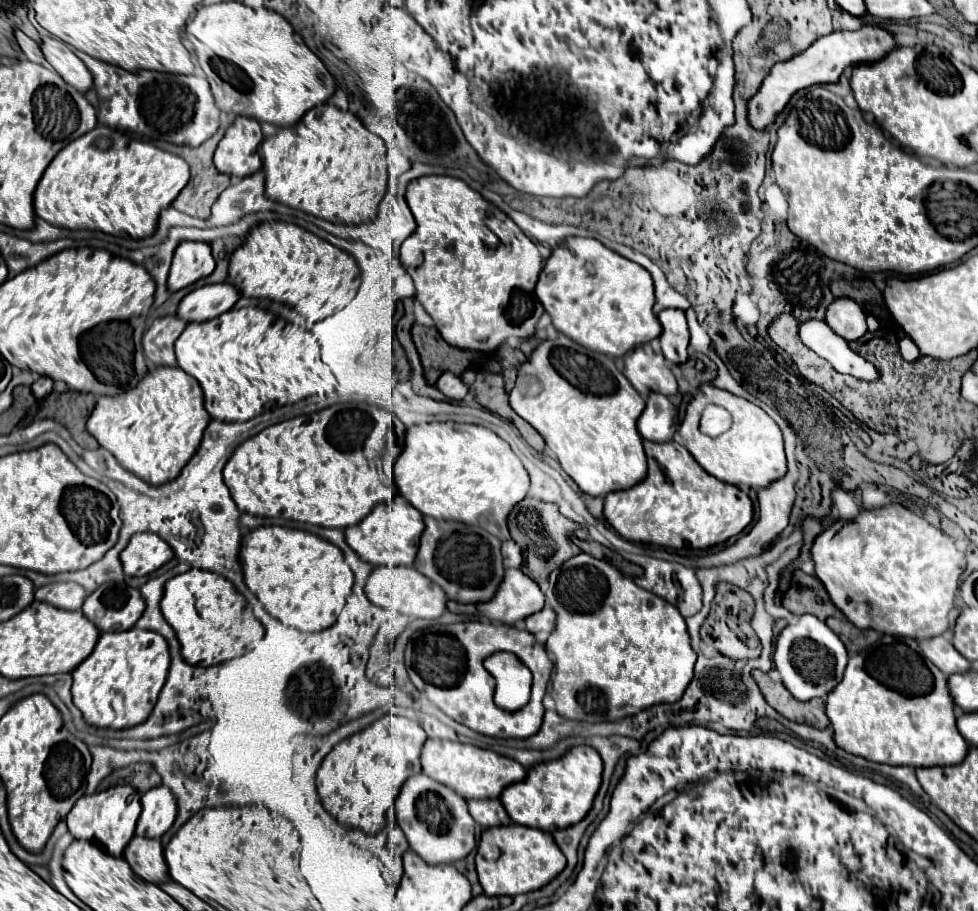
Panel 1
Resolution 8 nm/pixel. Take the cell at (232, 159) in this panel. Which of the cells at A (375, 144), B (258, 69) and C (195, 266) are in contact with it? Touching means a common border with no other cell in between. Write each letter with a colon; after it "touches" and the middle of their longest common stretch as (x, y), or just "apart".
A: touches (259, 153)
B: touches (250, 117)
C: apart

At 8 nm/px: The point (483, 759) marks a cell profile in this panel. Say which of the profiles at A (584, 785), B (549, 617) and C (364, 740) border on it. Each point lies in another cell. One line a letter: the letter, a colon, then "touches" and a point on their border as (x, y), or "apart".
A: touches (513, 783)
B: apart
C: touches (420, 757)

